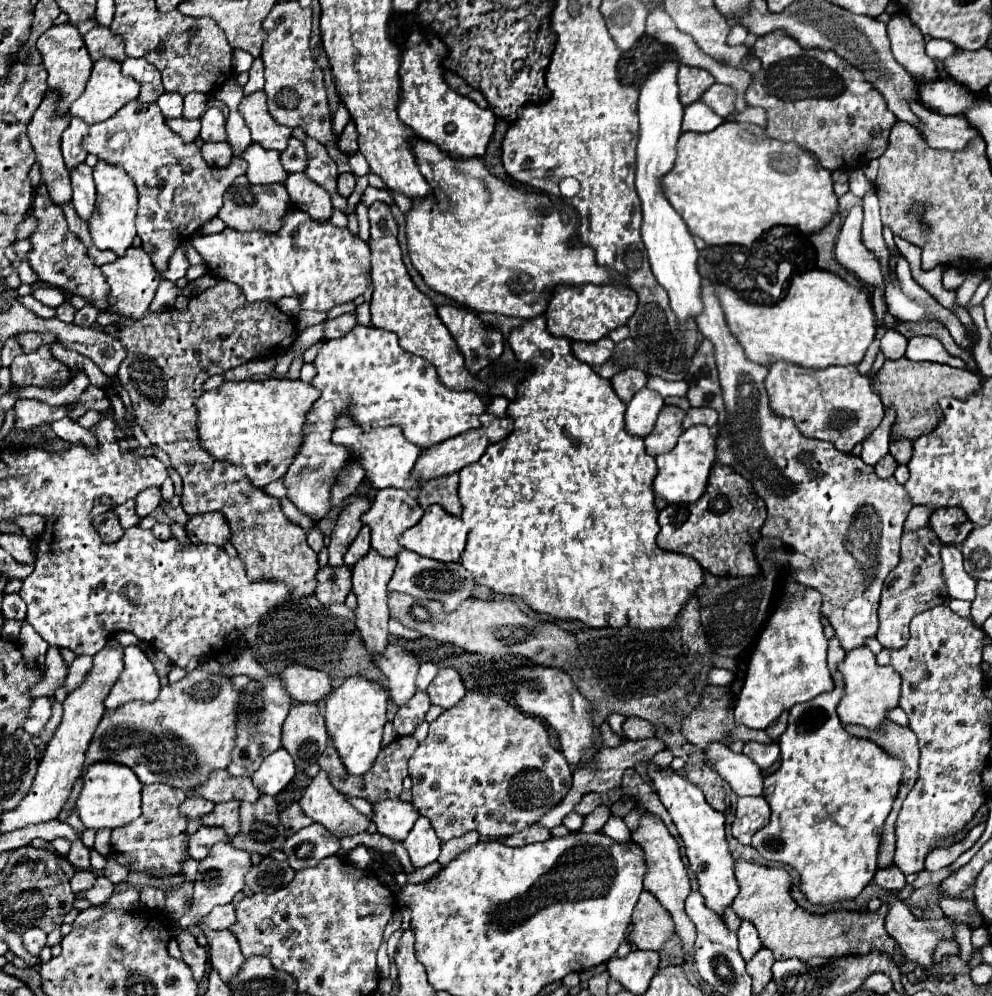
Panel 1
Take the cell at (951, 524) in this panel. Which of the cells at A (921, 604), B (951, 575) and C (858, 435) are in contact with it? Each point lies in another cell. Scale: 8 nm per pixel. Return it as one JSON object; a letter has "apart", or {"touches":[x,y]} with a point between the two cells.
{"A":{"touches":[934,532]},"B":{"touches":[949,543]},"C":"apart"}

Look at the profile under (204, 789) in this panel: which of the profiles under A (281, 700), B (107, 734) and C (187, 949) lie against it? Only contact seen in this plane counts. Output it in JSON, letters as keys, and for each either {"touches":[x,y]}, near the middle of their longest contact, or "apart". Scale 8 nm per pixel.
{"A":{"touches":[234,775]},"B":{"touches":[206,779]},"C":"apart"}

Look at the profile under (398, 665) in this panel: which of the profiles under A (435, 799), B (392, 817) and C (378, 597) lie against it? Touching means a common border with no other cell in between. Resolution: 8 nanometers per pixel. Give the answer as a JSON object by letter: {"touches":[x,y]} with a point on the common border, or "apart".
{"A":"apart","B":"apart","C":{"touches":[382,653]}}

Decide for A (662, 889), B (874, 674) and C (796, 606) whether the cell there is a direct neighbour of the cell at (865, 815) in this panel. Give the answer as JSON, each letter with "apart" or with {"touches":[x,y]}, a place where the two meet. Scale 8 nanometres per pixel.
{"A":"apart","B":{"touches":[844,689]},"C":{"touches":[831,677]}}

